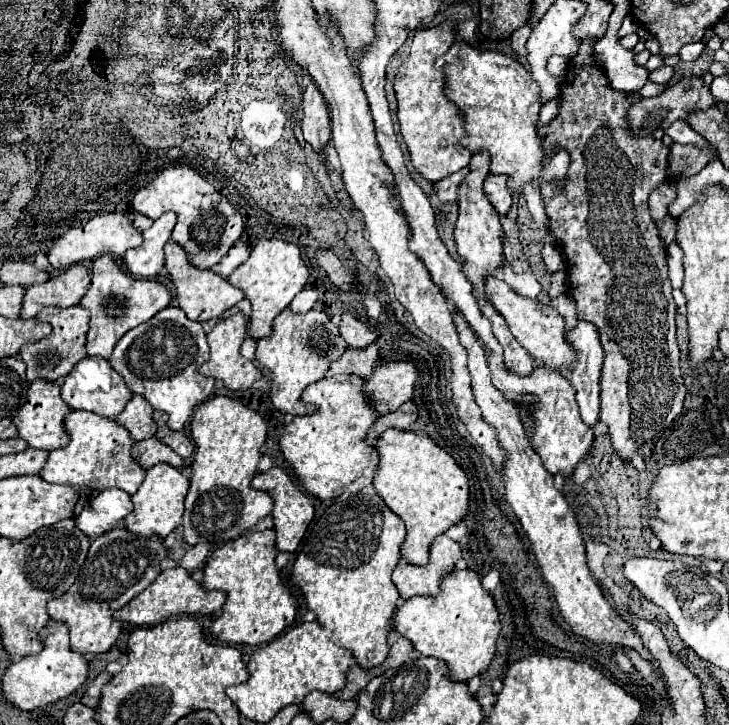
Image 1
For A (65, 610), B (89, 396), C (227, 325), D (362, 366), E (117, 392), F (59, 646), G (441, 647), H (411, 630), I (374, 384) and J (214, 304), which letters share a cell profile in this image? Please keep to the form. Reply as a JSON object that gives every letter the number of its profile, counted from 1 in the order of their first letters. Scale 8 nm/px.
{"A":1,"B":2,"C":3,"D":4,"E":2,"F":5,"G":6,"H":6,"I":7,"J":8}

